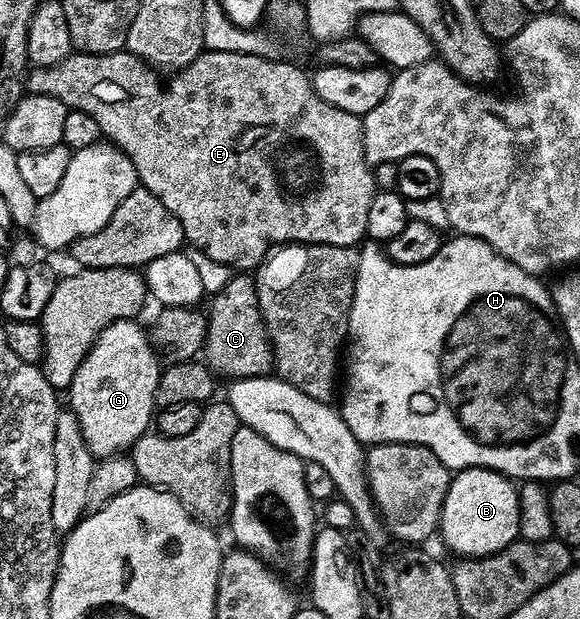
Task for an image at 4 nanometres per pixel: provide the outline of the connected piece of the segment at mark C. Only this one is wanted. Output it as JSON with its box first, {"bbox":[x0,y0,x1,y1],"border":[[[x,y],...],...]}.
{"bbox":[203,274,274,381],"border":[[[234,274],[211,301],[213,304],[207,307],[209,328],[203,348],[203,359],[208,368],[218,376],[226,375],[229,381],[269,375],[274,370],[273,346],[259,309],[254,276]]]}

